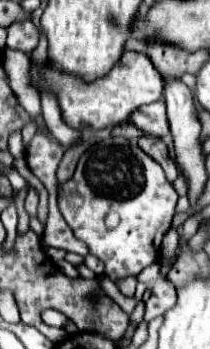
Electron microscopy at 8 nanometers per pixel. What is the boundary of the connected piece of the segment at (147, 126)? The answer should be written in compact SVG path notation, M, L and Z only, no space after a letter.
M163 101L135 109L129 117L129 123L133 123L143 133L153 135L153 137L165 137L169 133L169 123L167 123Z

